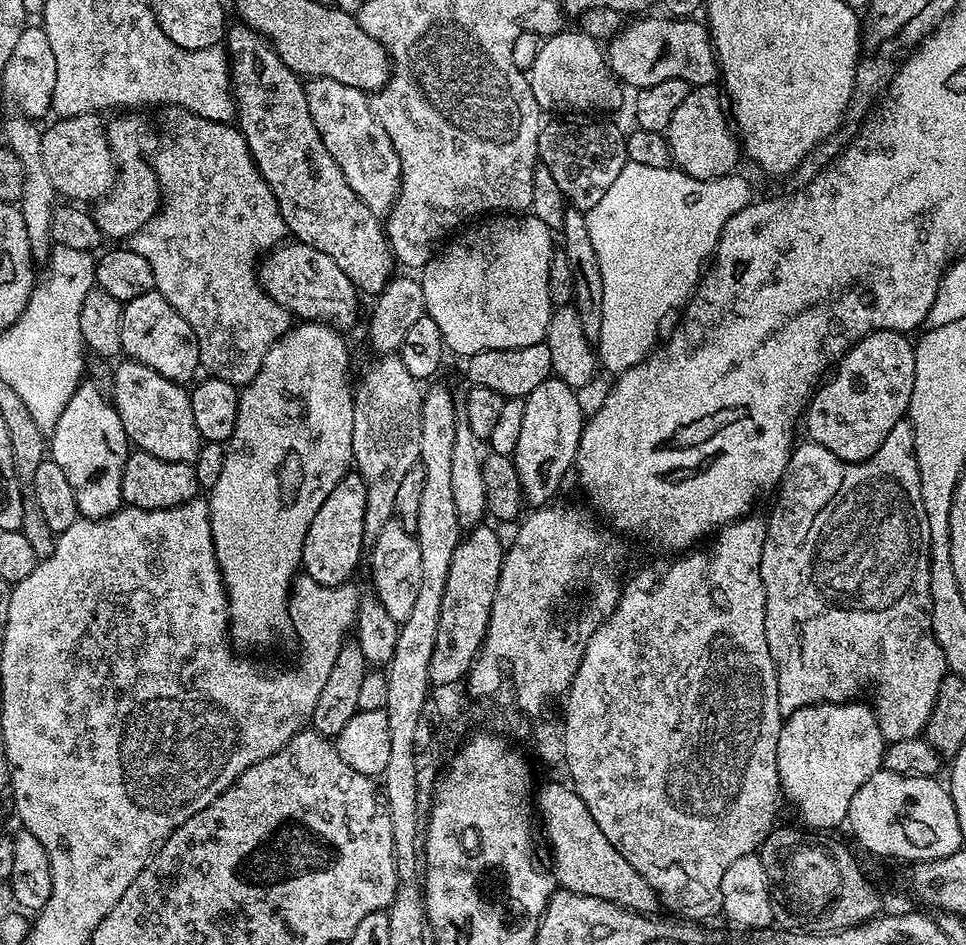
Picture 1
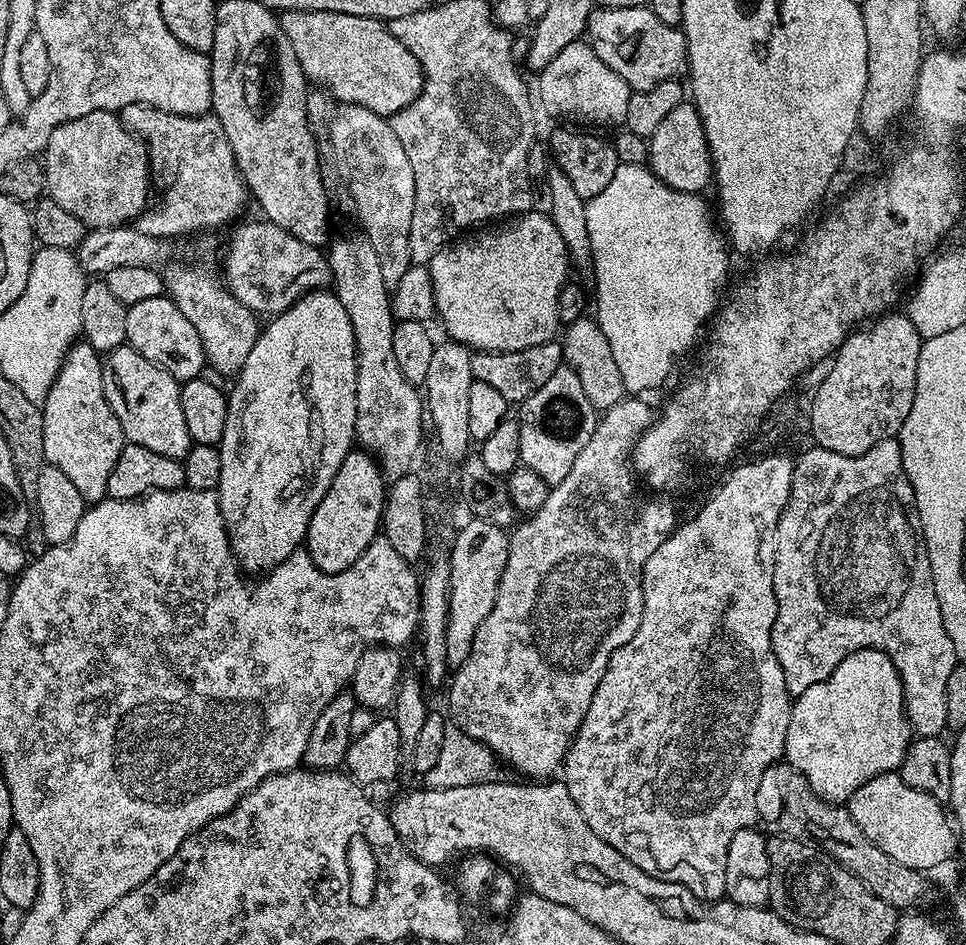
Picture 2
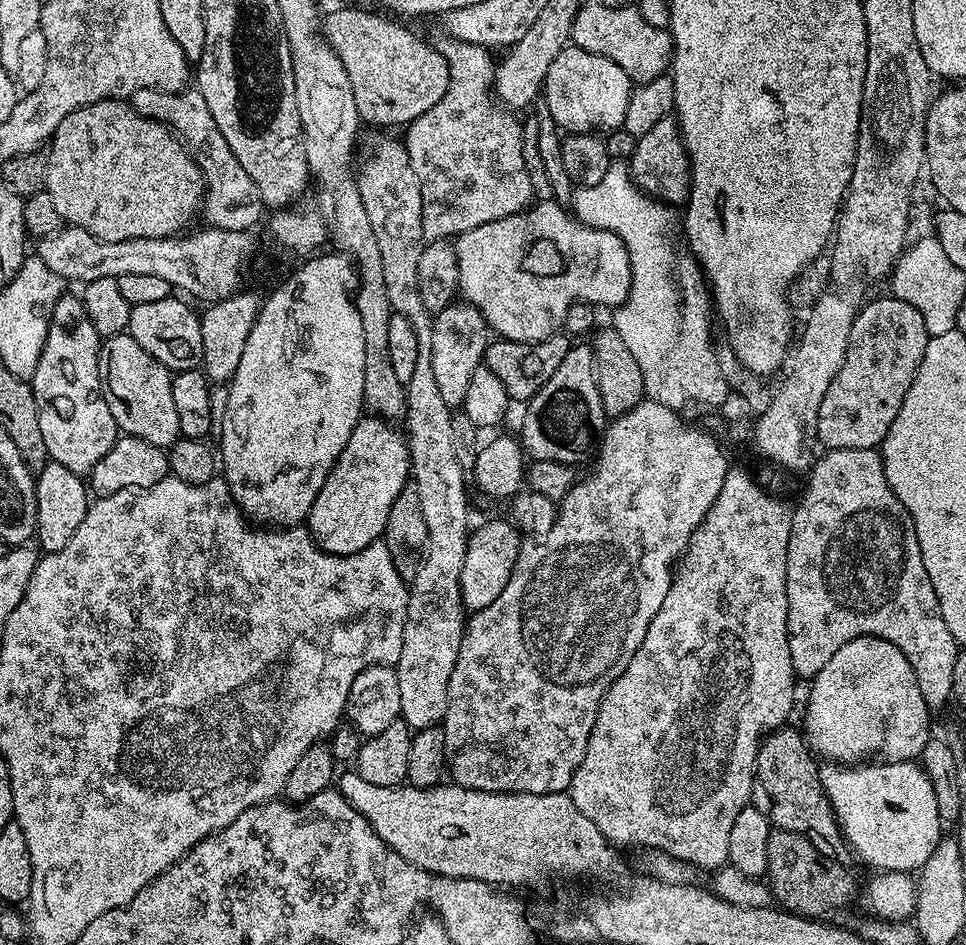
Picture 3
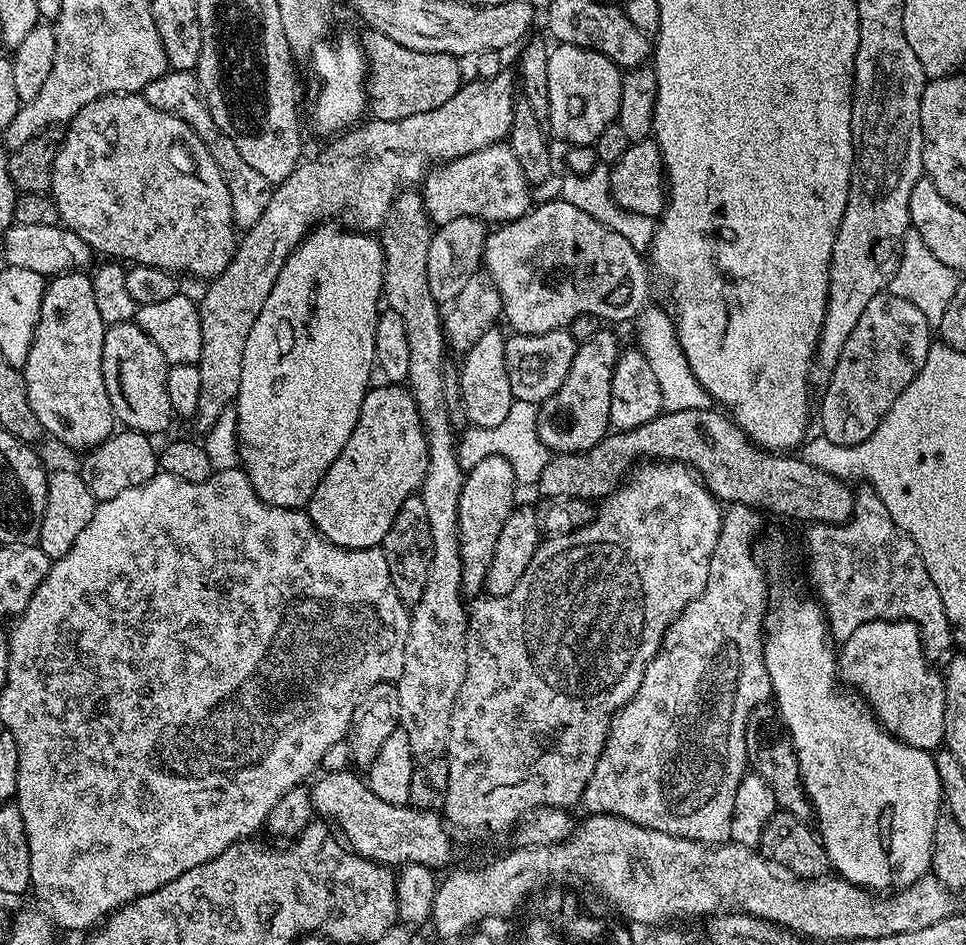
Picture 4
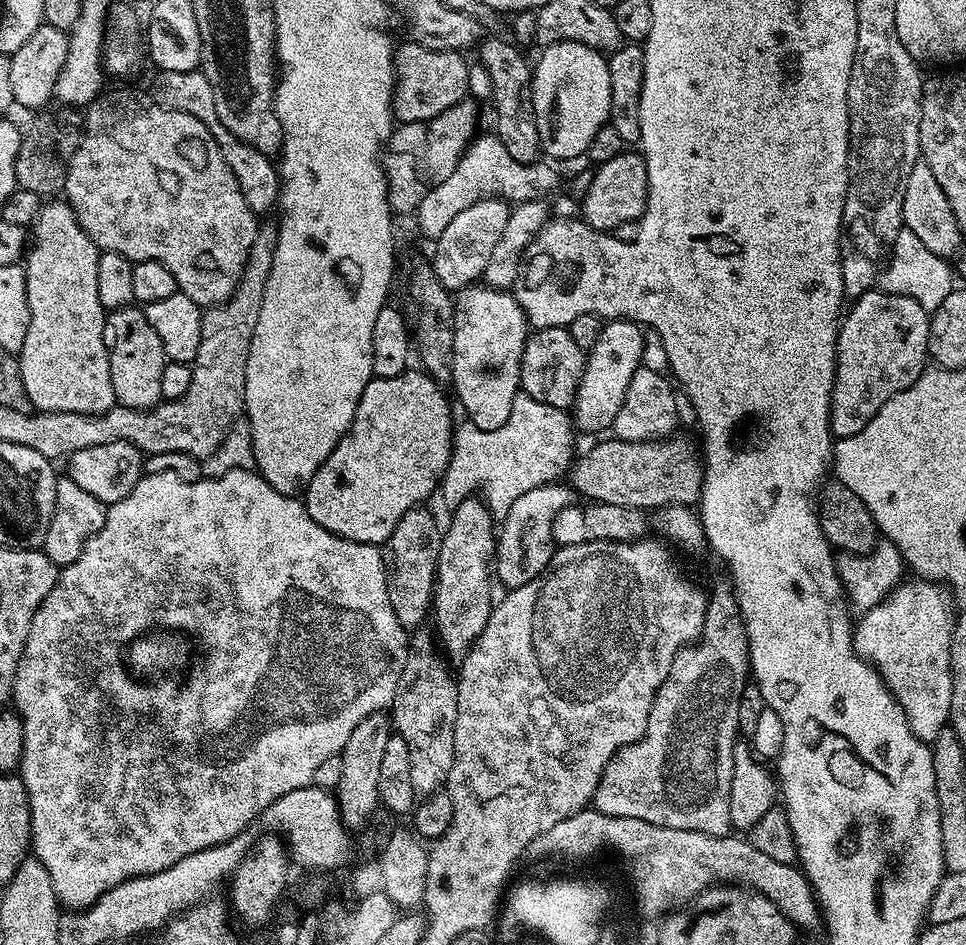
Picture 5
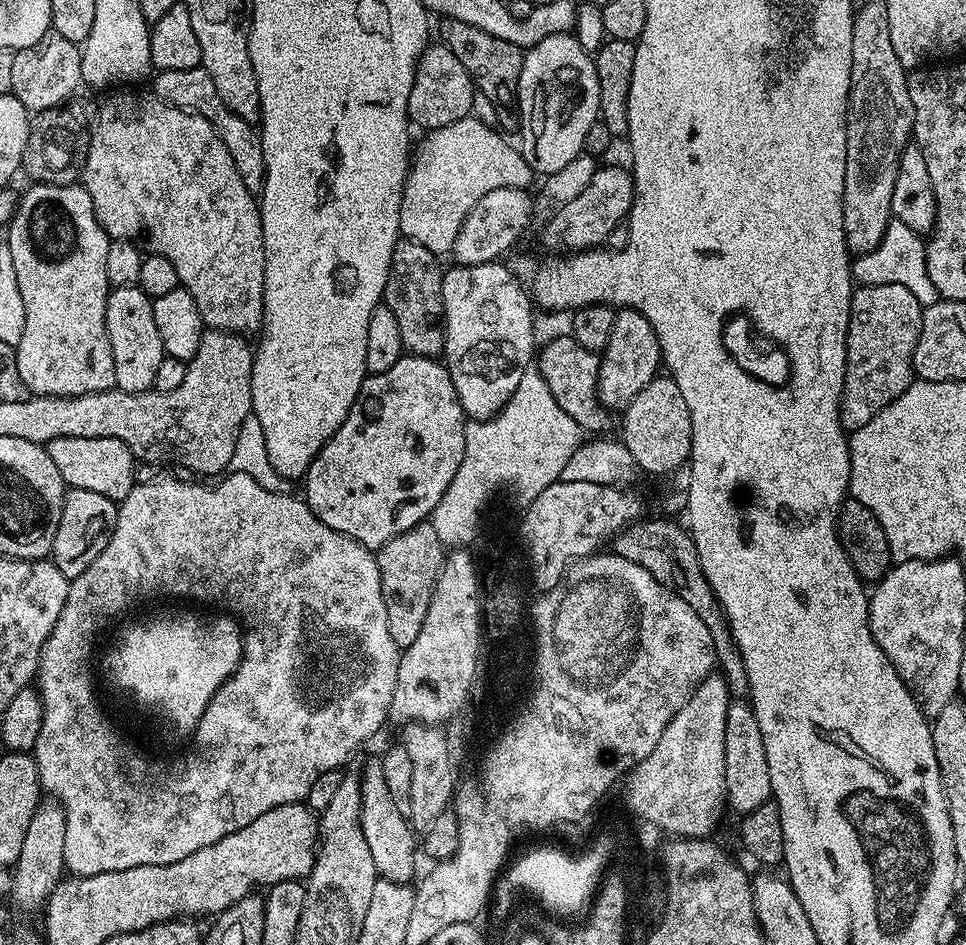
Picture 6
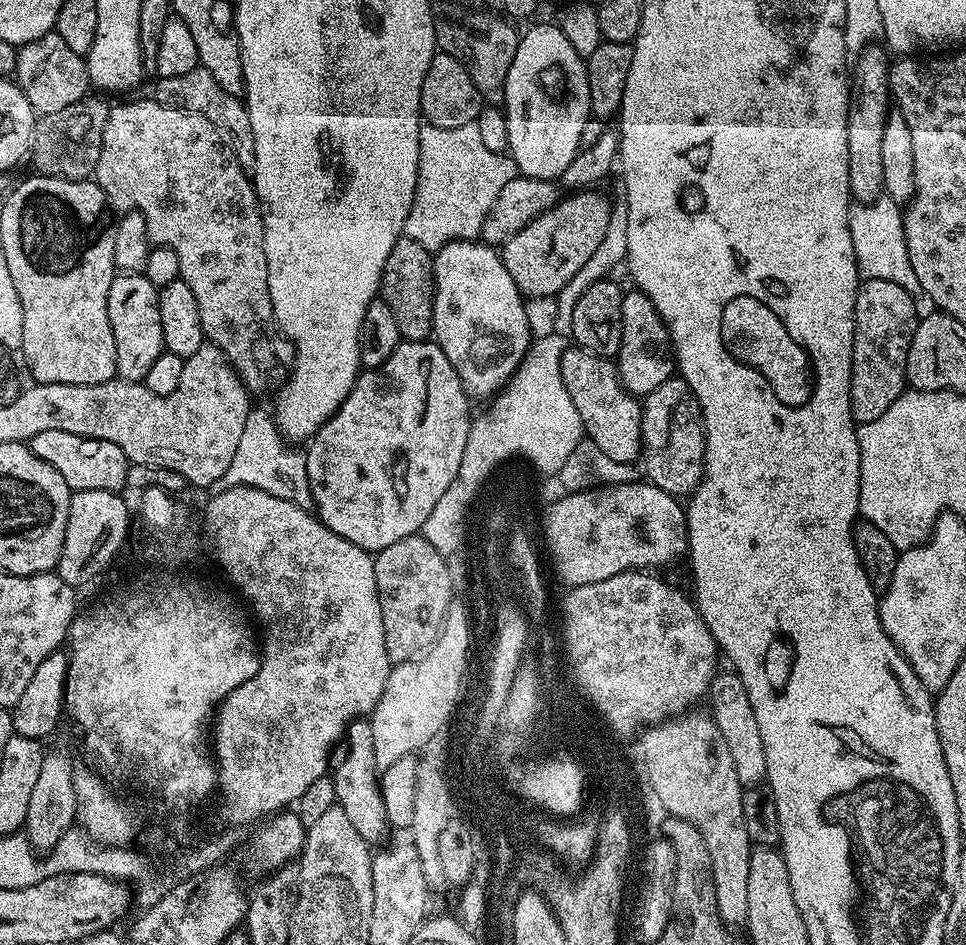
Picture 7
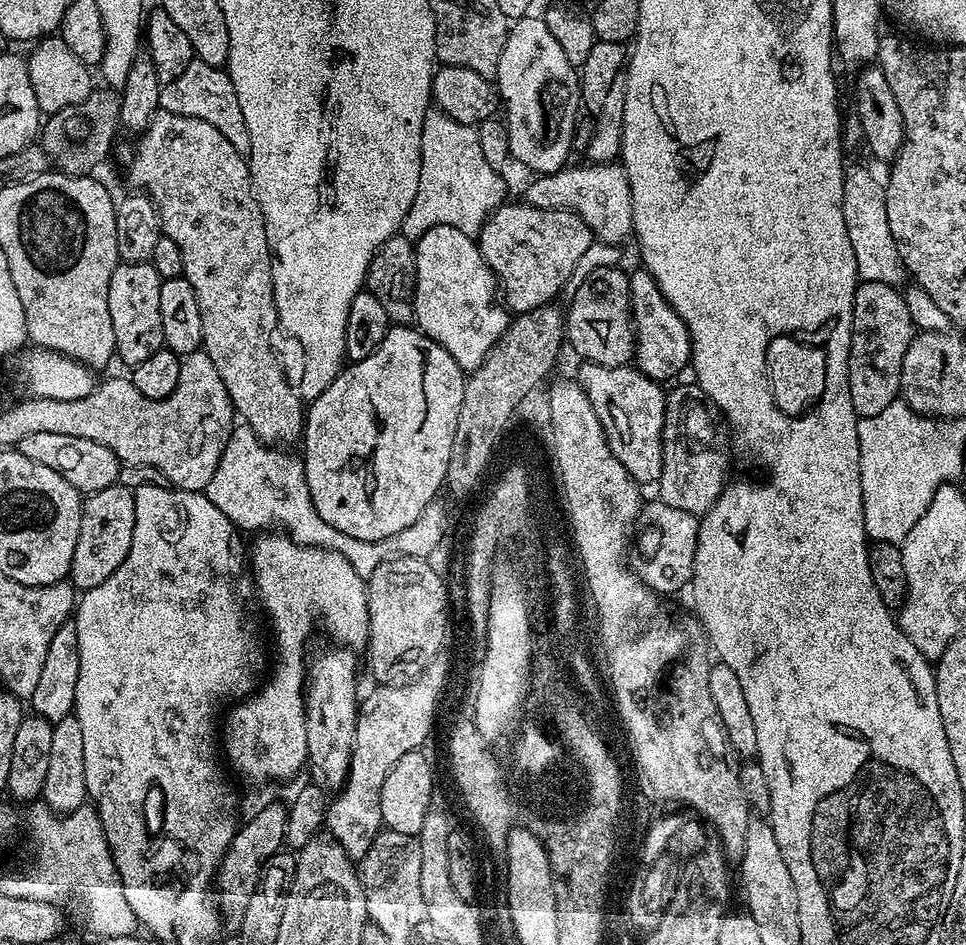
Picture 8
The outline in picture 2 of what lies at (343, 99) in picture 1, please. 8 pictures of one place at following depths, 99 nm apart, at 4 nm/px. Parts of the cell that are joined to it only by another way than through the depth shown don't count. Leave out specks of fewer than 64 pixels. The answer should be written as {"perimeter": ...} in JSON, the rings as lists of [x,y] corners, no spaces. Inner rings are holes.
{"perimeter":[[[340,104],[327,121],[327,128],[332,156],[352,195],[356,216],[364,227],[363,235],[374,246],[374,254],[378,254],[382,282],[394,286],[413,265],[409,246],[410,218],[414,214],[414,169],[410,167],[410,158],[406,158],[406,150],[391,123],[374,114],[374,110],[366,110],[366,106]]]}

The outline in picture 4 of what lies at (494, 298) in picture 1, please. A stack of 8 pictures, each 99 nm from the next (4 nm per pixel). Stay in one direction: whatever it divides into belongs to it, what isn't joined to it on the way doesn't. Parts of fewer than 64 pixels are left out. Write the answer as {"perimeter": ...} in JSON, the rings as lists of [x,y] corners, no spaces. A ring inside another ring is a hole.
{"perimeter":[[[565,200],[536,204],[525,216],[501,223],[484,238],[482,268],[500,295],[503,319],[508,319],[513,333],[546,334],[550,330],[567,329],[578,314],[594,314],[601,321],[635,321],[648,300],[648,268],[641,253],[622,234],[590,218],[586,210],[578,210]]]}

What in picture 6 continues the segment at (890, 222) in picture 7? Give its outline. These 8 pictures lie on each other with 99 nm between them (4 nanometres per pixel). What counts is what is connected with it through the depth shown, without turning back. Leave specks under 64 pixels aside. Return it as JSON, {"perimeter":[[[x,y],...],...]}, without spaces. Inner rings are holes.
{"perimeter":[[[895,218],[888,224],[882,242],[874,250],[861,253],[851,265],[853,279],[862,286],[866,285],[902,285],[910,290],[921,307],[928,307],[939,300],[936,287],[930,281],[926,270],[925,250],[927,245],[923,237]]]}

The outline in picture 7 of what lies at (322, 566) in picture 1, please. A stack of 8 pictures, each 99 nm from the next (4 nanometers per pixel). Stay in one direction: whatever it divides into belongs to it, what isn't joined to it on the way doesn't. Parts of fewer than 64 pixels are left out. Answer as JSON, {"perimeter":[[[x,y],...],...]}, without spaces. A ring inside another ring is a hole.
{"perimeter":[[[405,340],[394,350],[394,354],[390,354],[390,358],[386,358],[383,366],[361,371],[342,406],[338,406],[335,414],[316,431],[306,448],[306,470],[310,478],[315,515],[327,528],[334,530],[334,534],[346,538],[346,542],[354,542],[354,546],[369,554],[381,552],[386,546],[394,546],[394,542],[407,536],[417,535],[423,529],[426,518],[430,518],[430,510],[438,506],[438,498],[442,498],[450,482],[454,482],[458,466],[462,466],[462,454],[466,454],[466,438],[470,434],[474,419],[473,413],[468,413],[468,404],[470,398],[464,393],[464,387],[454,366],[450,366],[450,358],[442,354],[436,343],[428,340]]]}

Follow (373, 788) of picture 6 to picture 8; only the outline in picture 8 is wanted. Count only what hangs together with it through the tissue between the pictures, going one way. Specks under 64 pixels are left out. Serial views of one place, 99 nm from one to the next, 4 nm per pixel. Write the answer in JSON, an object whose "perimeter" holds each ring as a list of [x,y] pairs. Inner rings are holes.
{"perimeter":[[[331,646],[321,656],[311,657],[306,672],[306,746],[308,764],[316,767],[329,789],[339,790],[348,780],[348,771],[354,746],[358,695],[356,696],[356,660],[344,646]]]}

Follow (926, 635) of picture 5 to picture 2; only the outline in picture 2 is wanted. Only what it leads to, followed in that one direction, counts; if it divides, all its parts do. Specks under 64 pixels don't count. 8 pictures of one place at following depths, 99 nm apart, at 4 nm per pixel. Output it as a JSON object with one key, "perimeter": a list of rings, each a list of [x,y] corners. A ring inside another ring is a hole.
{"perimeter":[[[863,648],[842,658],[830,678],[810,686],[810,690],[793,699],[783,759],[795,771],[801,772],[823,800],[829,804],[843,805],[874,777],[895,773],[913,739],[912,726],[904,712],[902,678],[894,662],[884,652]]]}

